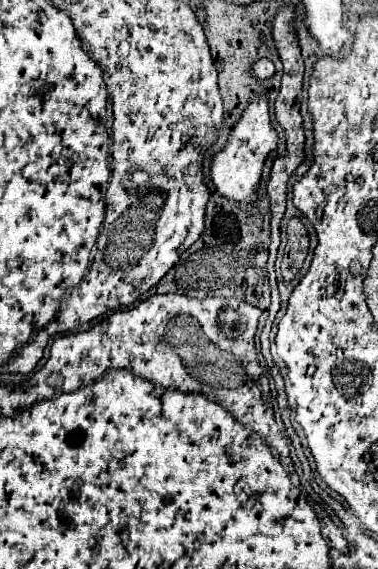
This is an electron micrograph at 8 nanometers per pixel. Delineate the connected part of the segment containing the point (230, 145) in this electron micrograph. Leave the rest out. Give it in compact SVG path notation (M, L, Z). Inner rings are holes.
M253 97L253 101L249 101L239 121L233 125L225 147L217 151L211 159L211 181L215 185L217 195L237 203L255 203L259 197L257 193L259 193L259 181L263 175L265 159L269 157L269 153L277 149L277 143L279 143L279 137L271 125L267 97Z

